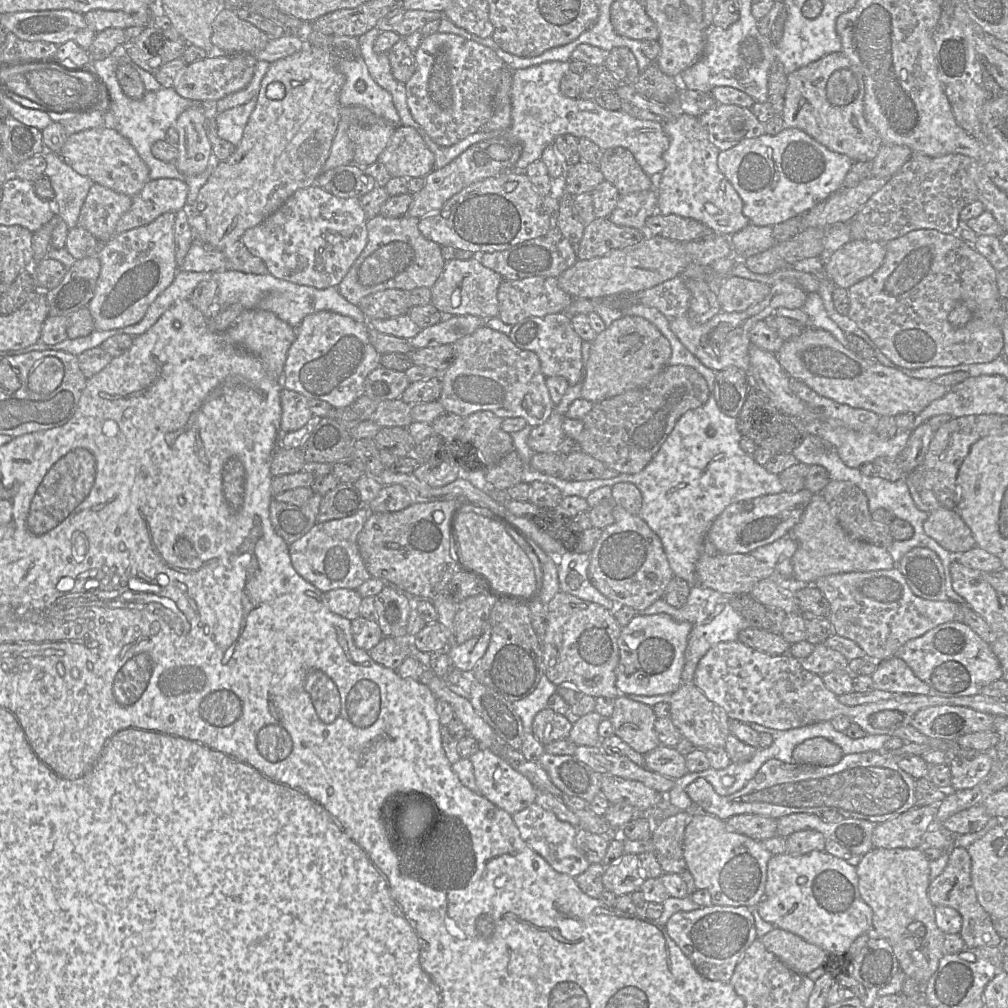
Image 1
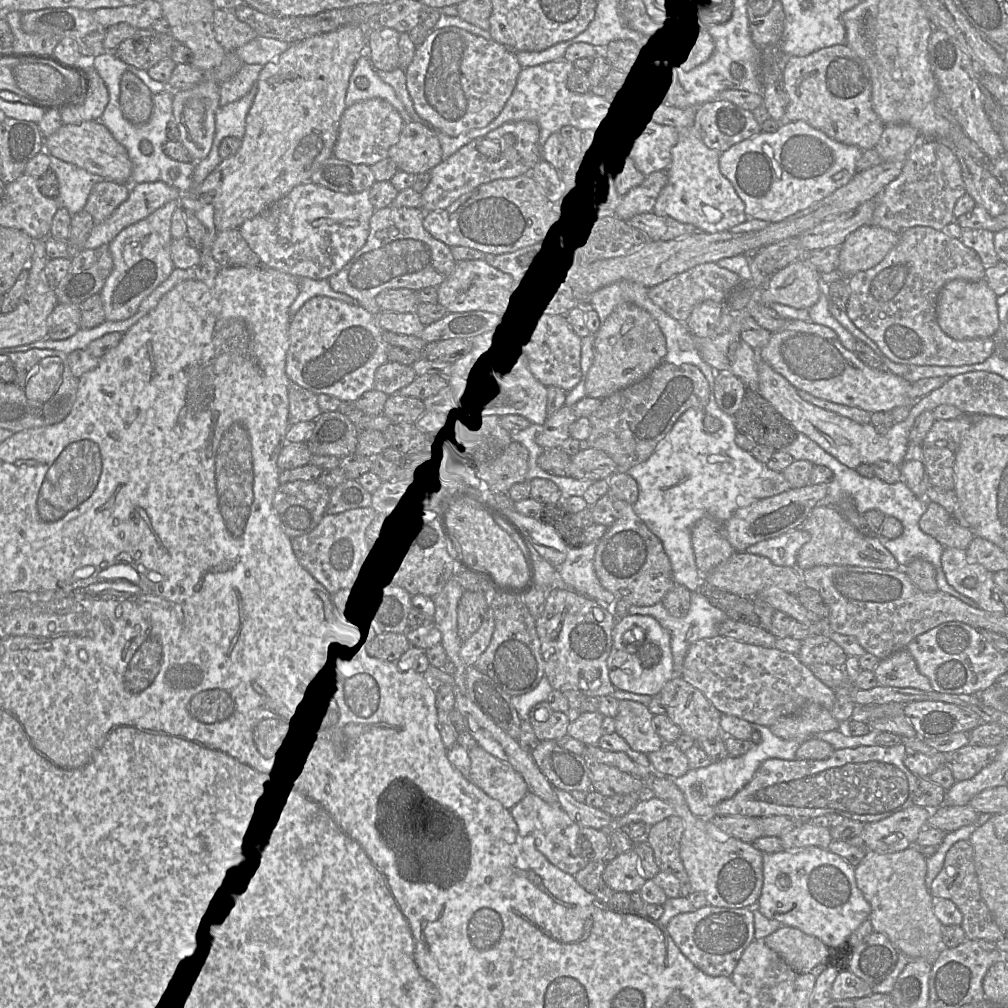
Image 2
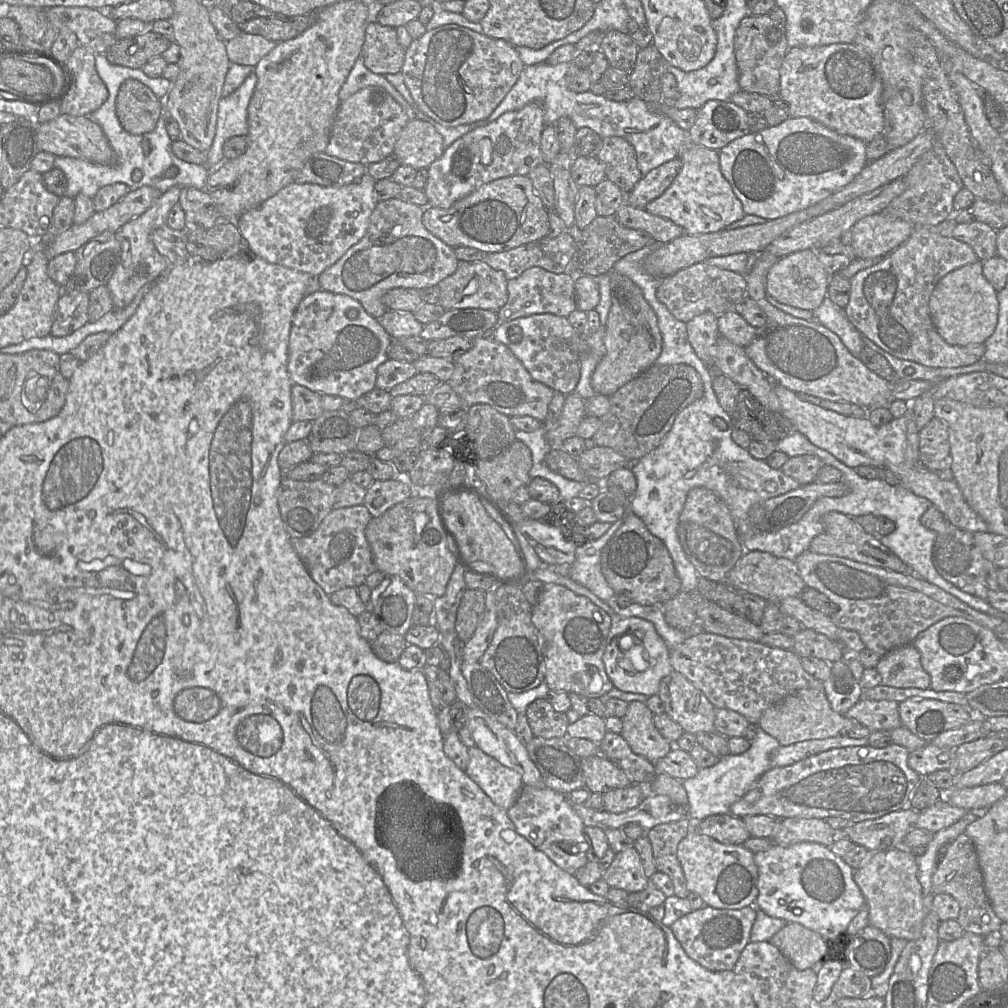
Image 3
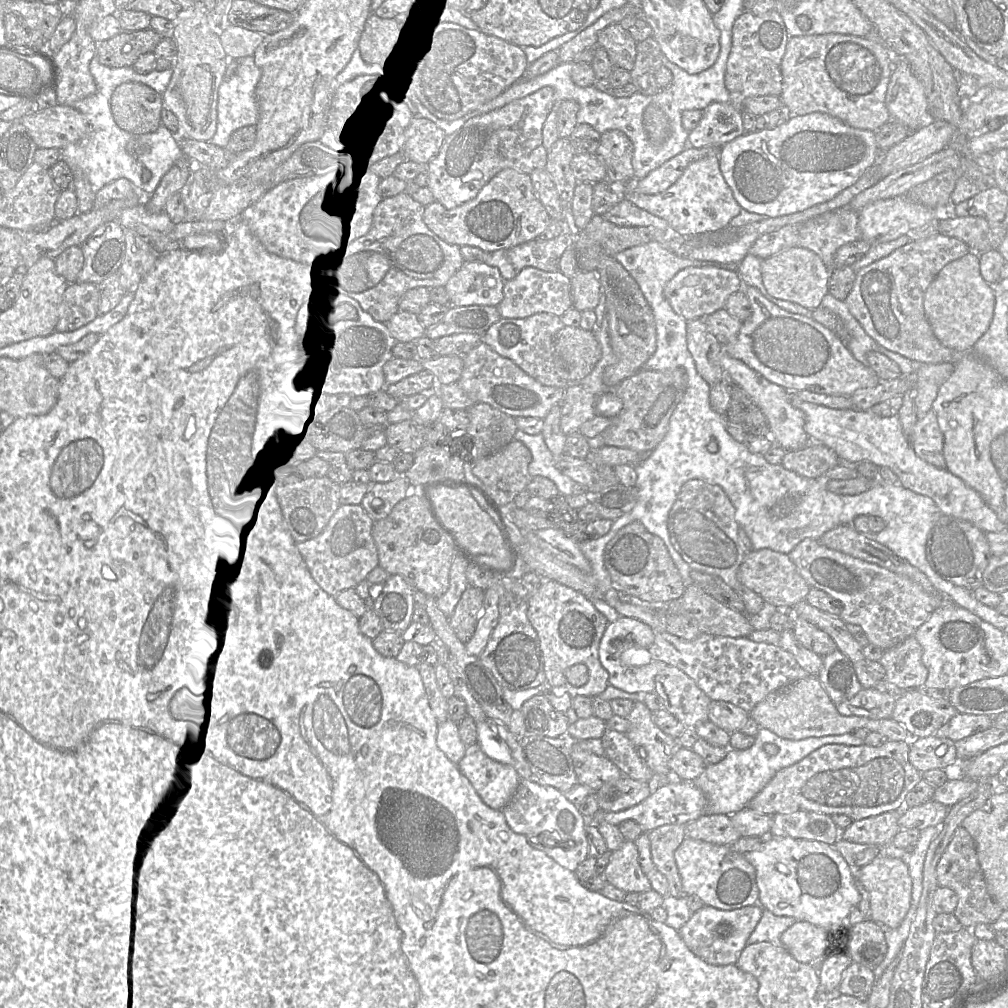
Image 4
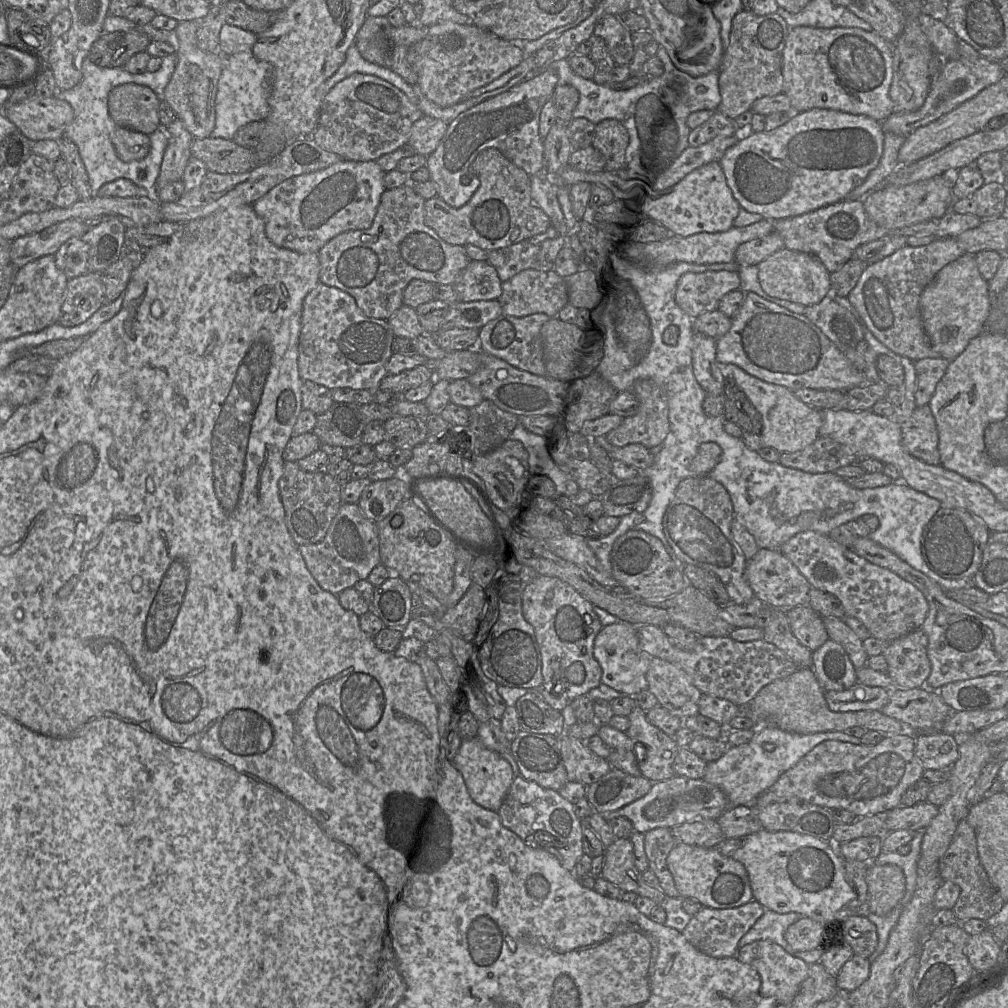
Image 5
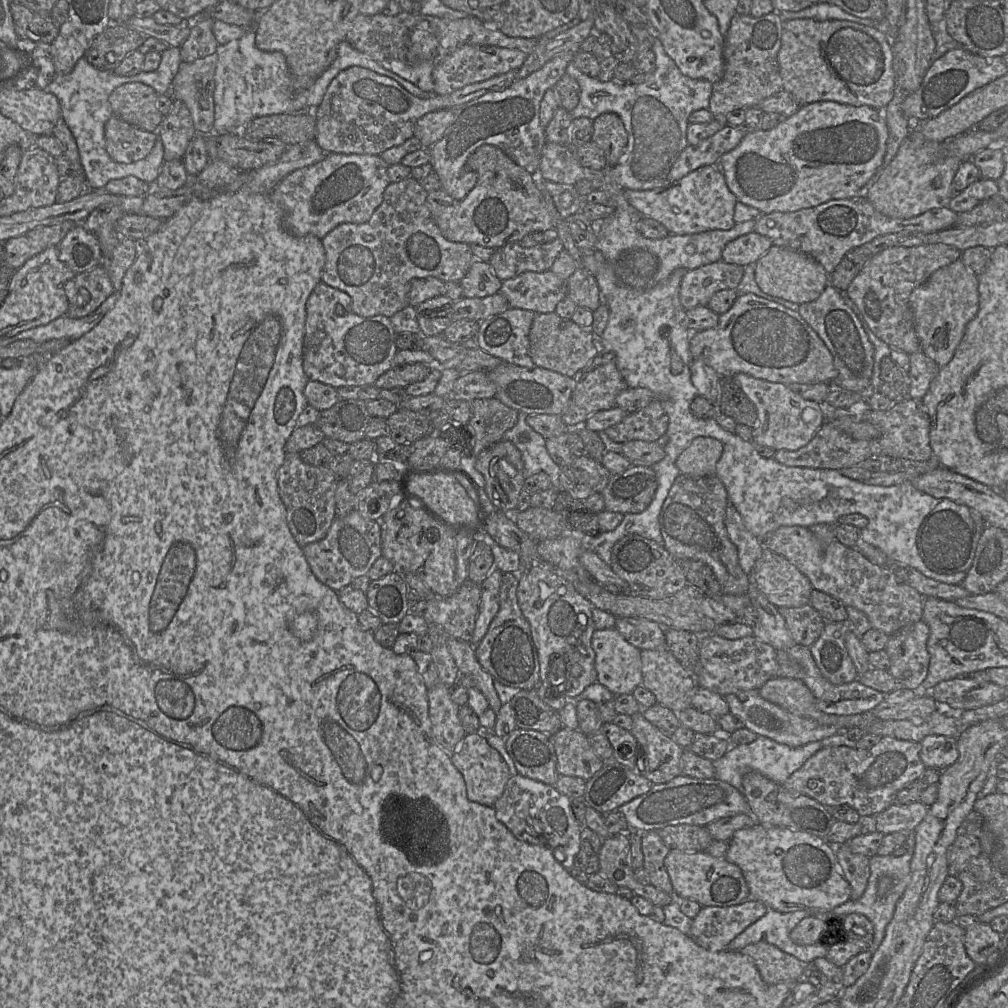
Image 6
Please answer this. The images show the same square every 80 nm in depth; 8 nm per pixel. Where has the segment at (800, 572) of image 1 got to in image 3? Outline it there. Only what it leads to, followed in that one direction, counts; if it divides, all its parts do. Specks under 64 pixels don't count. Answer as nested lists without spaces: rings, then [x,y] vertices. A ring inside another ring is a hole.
[[[831,511],[823,515],[822,524],[824,530],[809,544],[809,550],[817,554],[834,555],[848,558],[857,562],[878,566],[902,574],[913,574],[894,552],[883,545],[879,540],[880,534],[872,535],[865,532],[855,519],[837,511]]]

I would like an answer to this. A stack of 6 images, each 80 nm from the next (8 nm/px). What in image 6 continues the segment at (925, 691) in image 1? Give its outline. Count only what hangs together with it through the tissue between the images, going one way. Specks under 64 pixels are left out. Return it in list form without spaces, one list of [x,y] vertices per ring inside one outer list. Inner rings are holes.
[[[921,619],[890,636],[884,648],[890,660],[888,672],[903,688],[920,690],[927,677],[929,634],[929,626]]]

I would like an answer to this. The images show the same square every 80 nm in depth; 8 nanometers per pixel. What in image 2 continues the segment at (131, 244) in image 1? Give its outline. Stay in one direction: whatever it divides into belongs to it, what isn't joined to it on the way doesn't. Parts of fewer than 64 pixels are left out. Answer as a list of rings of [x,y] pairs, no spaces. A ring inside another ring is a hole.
[[[179,200],[167,202],[147,218],[123,229],[108,244],[114,267],[99,292],[105,320],[121,321],[134,315],[141,302],[173,272],[171,219],[178,206]]]

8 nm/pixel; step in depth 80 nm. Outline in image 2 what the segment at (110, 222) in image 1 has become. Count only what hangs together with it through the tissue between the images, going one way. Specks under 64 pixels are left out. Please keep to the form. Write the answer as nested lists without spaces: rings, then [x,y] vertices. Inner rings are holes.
[[[99,182],[93,186],[84,210],[93,217],[95,224],[101,223],[127,200],[129,192],[130,186],[126,183]]]

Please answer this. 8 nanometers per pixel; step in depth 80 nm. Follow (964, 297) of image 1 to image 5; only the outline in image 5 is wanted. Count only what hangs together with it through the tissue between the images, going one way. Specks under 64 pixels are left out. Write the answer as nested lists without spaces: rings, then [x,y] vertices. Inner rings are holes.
[[[936,238],[930,244],[918,247],[906,245],[883,259],[869,263],[861,273],[856,285],[847,298],[873,335],[893,352],[901,356],[906,356],[914,361],[923,358],[941,357],[932,347],[924,330],[919,307],[920,296],[943,267],[964,254],[963,248],[955,238]]]

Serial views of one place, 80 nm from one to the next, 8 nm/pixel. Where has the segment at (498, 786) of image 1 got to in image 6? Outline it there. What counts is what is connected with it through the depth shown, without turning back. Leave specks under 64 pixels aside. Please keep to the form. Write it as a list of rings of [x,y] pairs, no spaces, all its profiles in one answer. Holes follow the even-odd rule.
[[[478,731],[466,734],[450,759],[464,778],[468,799],[484,806],[493,807],[502,796],[511,775],[504,759],[496,749],[488,744],[483,733]]]

